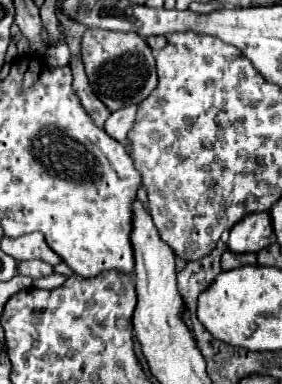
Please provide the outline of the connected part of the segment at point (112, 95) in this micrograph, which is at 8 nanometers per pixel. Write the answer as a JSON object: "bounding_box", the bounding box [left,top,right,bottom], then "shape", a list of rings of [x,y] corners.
{"bounding_box":[81,30,157,112],"shape":[[[87,30],[81,40],[81,58],[93,92],[111,112],[143,102],[157,86],[153,52],[139,34]]]}

